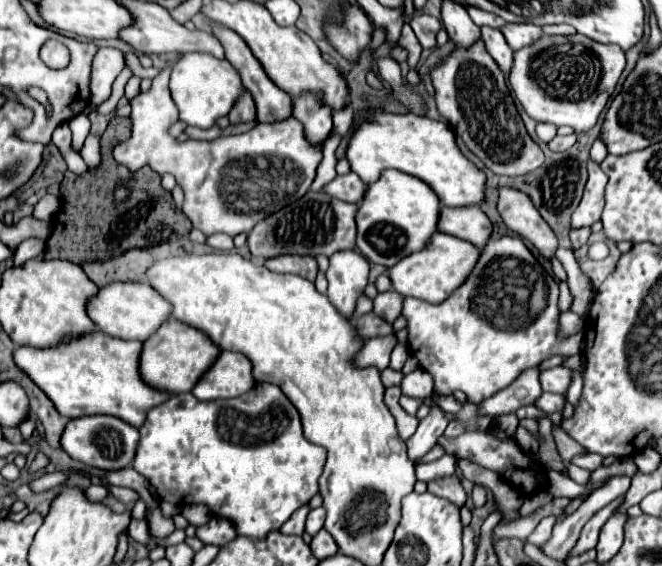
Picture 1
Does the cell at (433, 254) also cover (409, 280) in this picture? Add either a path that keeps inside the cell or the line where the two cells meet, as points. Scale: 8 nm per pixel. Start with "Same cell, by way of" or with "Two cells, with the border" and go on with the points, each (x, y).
Same cell, by way of (423, 269)

